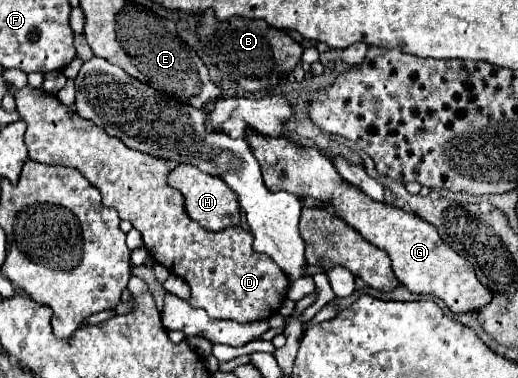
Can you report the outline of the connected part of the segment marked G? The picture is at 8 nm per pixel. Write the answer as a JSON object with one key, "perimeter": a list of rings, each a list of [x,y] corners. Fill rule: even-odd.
{"perimeter":[[[246,129],[246,141],[262,167],[262,177],[270,191],[288,191],[300,199],[312,197],[332,207],[334,213],[356,229],[368,243],[386,251],[392,261],[394,275],[408,291],[434,295],[454,313],[478,311],[492,299],[490,291],[478,283],[474,269],[466,263],[466,259],[462,259],[450,245],[442,243],[434,225],[410,211],[378,203],[366,197],[358,187],[344,183],[332,161],[326,159],[316,147],[302,147],[284,135],[264,137],[252,129]]]}

